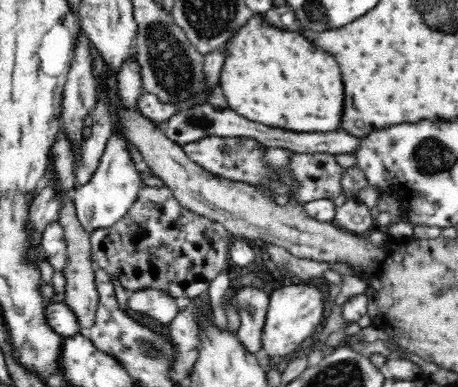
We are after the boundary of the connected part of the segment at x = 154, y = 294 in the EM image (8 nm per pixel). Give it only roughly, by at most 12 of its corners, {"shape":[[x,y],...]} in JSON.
{"shape":[[163,289],[128,294],[135,312],[169,326],[179,309]]}

